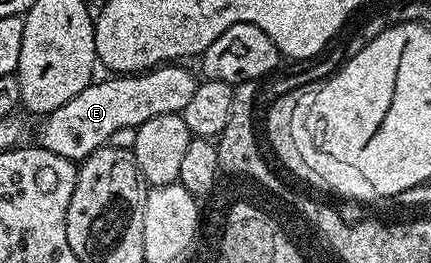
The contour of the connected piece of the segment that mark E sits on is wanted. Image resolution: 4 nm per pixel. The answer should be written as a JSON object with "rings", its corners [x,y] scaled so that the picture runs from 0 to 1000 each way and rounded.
{"rings":[[[390,240],[343,262],[336,278],[258,285],[251,308],[223,304],[202,323],[197,346],[188,346],[188,361],[169,361],[151,407],[132,407],[132,422],[107,433],[93,456],[100,464],[90,475],[88,563],[190,620],[216,574],[251,548],[281,483],[320,490],[327,468],[364,437],[422,433],[429,392],[448,376],[457,293],[420,251],[415,240]]]}

